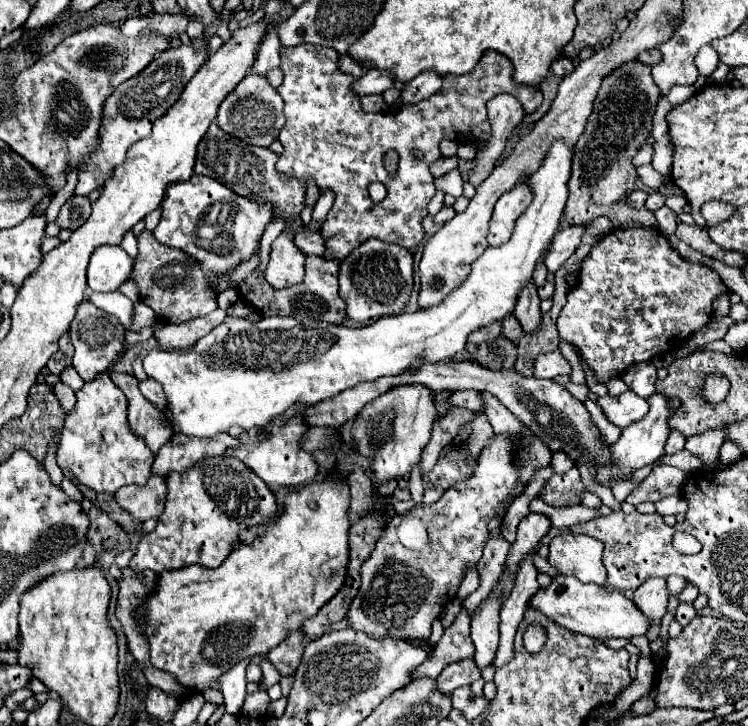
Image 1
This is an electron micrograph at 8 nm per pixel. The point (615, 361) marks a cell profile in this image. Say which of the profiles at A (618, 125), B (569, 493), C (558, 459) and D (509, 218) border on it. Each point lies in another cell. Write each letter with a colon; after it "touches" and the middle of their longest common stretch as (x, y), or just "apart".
A: touches (642, 226)
B: apart
C: apart
D: apart

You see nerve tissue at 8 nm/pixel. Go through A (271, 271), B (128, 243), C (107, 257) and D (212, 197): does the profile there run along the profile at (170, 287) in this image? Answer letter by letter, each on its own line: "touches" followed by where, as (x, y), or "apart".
A: apart
B: touches (137, 248)
C: touches (132, 269)
D: touches (186, 252)

